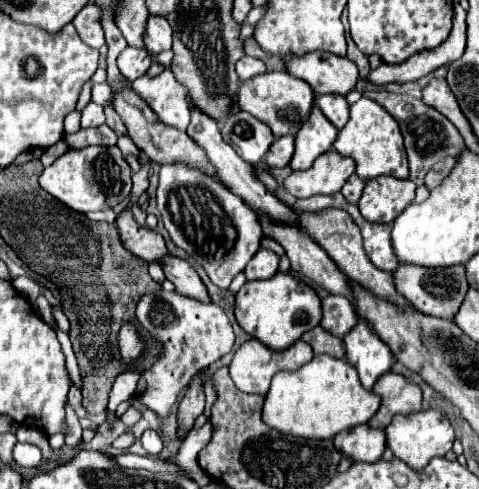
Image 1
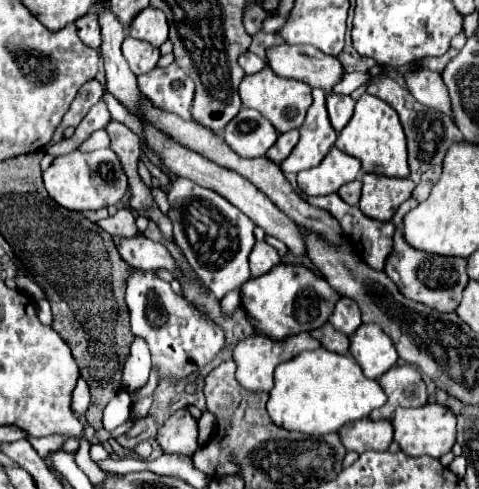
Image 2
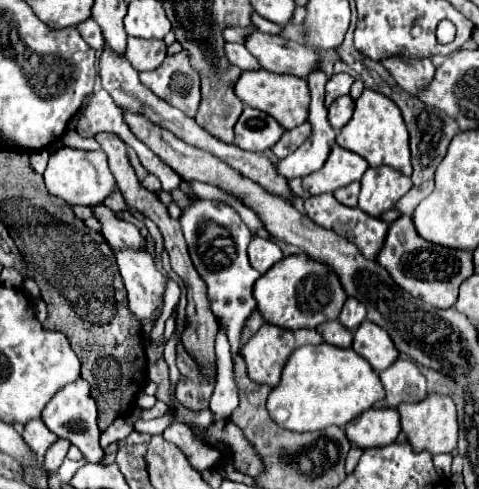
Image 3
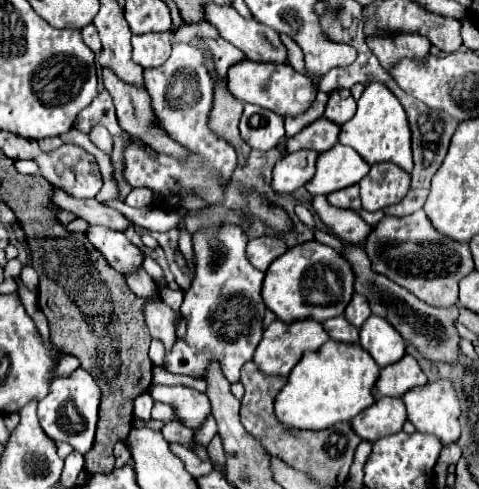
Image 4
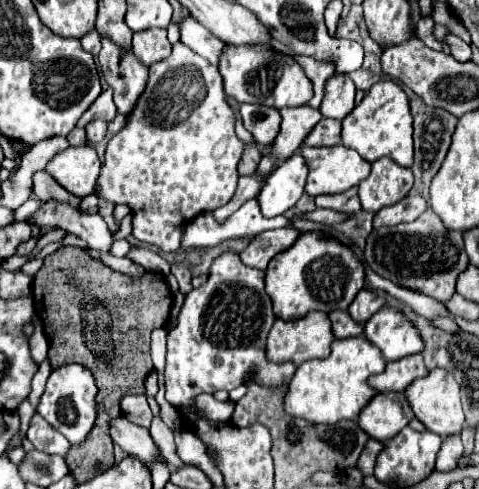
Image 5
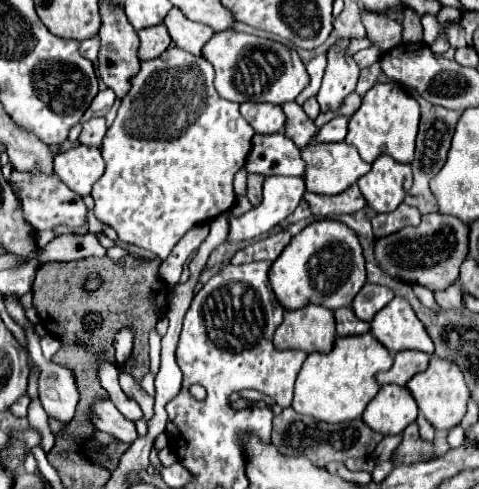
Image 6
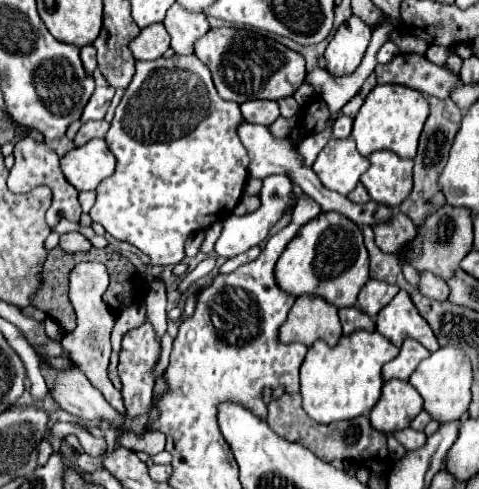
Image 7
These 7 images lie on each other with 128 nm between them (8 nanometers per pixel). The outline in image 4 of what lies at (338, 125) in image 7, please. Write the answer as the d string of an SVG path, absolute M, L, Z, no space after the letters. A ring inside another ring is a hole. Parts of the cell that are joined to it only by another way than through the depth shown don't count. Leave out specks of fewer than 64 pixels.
M318 118L316 122L306 126L300 134L286 140L286 152L296 150L326 152L338 142L338 132L340 132L338 124L330 122L328 118Z

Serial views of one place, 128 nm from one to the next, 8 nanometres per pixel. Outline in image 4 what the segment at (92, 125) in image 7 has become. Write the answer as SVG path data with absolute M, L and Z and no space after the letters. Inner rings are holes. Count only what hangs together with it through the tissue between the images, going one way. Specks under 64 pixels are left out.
M96 126L96 128L92 128L92 132L90 132L88 136L90 136L90 140L92 140L100 150L104 150L106 154L112 152L112 136L110 136L110 132L108 132L106 128Z

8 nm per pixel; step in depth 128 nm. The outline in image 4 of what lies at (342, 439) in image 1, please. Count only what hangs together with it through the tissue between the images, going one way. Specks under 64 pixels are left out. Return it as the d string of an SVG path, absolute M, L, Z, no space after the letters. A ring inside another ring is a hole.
M380 398L352 420L352 428L362 440L376 442L382 436L400 432L404 422L406 422L406 406L402 398L396 400Z

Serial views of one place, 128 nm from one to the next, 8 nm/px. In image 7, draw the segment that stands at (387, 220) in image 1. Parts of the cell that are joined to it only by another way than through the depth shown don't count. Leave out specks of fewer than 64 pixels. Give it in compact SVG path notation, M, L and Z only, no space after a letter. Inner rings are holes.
M378 150L370 154L370 162L372 166L360 178L368 194L376 202L398 208L412 190L414 160L400 158L390 150Z

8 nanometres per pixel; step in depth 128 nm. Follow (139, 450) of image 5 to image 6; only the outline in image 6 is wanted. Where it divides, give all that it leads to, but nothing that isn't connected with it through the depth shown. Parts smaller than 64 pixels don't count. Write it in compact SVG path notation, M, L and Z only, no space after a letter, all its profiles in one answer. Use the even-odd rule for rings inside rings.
M96 400L96 404L92 406L90 420L92 420L94 428L108 432L110 436L114 436L120 442L132 444L138 438L134 422L120 416L120 412L116 410L116 406L110 400Z

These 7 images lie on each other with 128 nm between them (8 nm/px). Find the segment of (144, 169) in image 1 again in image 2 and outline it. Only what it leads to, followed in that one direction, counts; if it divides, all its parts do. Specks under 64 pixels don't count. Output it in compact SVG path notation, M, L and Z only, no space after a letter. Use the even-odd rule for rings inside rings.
M118 210L114 216L108 216L104 220L96 222L100 228L104 228L110 236L120 236L120 238L130 238L140 234L136 228L136 220L132 210Z

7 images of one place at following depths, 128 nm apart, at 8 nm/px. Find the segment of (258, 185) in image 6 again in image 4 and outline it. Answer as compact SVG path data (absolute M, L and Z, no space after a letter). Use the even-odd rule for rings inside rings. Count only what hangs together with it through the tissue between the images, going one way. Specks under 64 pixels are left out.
M216 84L216 92L214 92L214 108L212 108L212 122L210 122L210 128L222 136L224 140L228 140L236 154L238 154L238 166L244 168L248 164L248 156L250 156L250 146L242 140L240 136L240 130L238 130L238 120L242 116L242 108L244 108L244 102L236 100L234 96L230 96L228 88L226 86L220 86Z

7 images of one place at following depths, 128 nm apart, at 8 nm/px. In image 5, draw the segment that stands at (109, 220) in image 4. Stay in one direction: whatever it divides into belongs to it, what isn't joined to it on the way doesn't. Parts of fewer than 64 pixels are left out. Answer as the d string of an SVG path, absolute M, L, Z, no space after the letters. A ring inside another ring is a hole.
M40 170L32 176L32 188L34 188L34 196L42 202L46 200L60 200L60 202L68 202L72 206L78 206L80 204L80 198L68 194L68 190L64 190L46 170Z

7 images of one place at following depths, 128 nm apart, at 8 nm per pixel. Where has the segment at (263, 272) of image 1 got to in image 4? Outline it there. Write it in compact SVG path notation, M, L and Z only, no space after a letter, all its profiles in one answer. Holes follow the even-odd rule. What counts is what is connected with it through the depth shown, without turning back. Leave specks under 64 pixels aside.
M280 234L274 236L260 236L260 238L252 238L246 246L246 256L250 260L250 264L262 272L266 272L266 268L270 266L272 260L276 260L278 256L282 256L288 250L286 240Z

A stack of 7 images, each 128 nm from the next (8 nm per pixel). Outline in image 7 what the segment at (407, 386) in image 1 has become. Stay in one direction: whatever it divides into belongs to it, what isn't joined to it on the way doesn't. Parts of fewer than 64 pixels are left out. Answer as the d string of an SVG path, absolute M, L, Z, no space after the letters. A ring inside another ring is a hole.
M404 340L402 348L400 348L400 354L388 362L384 368L382 368L382 378L384 380L390 380L390 378L398 378L398 380L408 380L410 374L416 370L416 366L428 358L430 352L416 340Z

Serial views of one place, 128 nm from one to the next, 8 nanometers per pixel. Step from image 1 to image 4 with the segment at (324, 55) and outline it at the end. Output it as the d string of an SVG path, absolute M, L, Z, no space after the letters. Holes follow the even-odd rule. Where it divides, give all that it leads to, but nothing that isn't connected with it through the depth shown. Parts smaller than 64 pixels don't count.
M208 4L204 20L210 22L220 38L240 48L246 58L258 62L286 62L286 48L280 36L254 18L242 18L232 6Z

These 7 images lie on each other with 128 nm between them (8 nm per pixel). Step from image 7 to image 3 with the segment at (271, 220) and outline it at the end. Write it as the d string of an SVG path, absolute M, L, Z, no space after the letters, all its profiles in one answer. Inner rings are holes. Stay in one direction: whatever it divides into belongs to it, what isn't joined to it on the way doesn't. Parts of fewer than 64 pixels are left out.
M316 68L306 76L306 80L312 92L308 122L312 124L314 134L298 150L280 160L278 174L284 176L286 180L304 178L316 172L326 162L330 154L330 142L336 138L336 132L328 124L328 112L324 106L324 84L328 80L326 74L320 68Z

